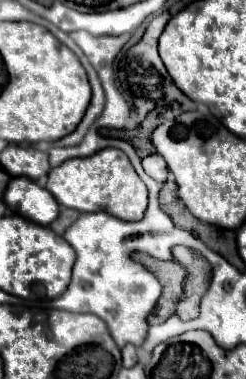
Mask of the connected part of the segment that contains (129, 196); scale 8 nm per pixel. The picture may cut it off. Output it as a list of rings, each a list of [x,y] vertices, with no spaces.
[[[101,149],[95,155],[69,159],[49,171],[47,189],[55,199],[77,211],[107,211],[123,221],[139,221],[127,217],[143,217],[147,209],[147,187],[135,173],[129,157],[119,149]]]

